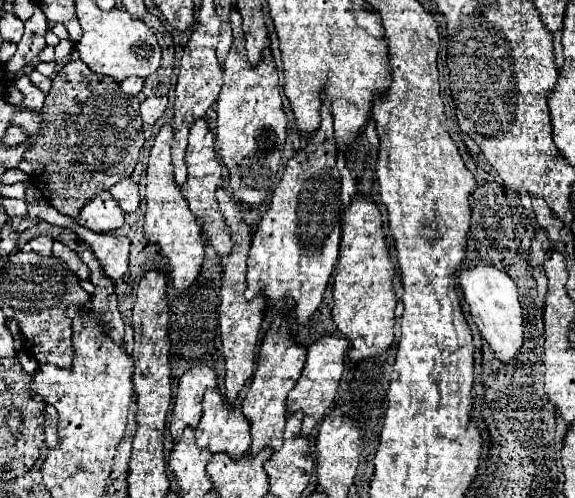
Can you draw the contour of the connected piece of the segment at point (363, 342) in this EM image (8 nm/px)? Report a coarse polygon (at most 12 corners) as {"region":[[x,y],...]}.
{"region":[[378,207],[346,209],[332,319],[352,363],[394,341]]}

